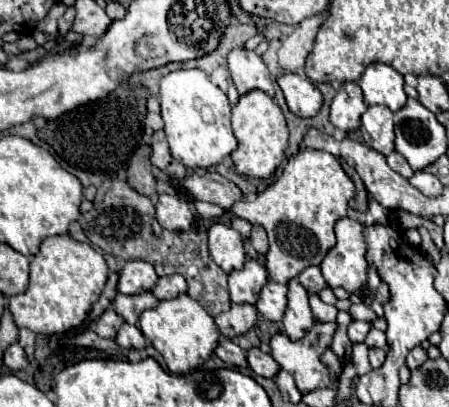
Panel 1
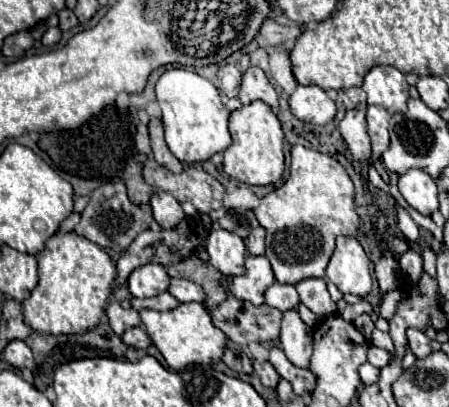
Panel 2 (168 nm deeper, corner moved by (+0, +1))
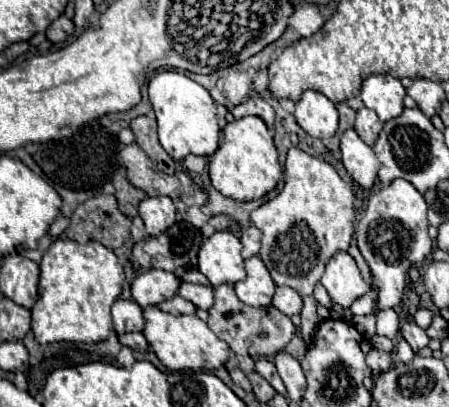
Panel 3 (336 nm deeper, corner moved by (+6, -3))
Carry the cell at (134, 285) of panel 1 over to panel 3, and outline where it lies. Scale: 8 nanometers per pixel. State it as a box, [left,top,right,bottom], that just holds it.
[132,269,178,307]

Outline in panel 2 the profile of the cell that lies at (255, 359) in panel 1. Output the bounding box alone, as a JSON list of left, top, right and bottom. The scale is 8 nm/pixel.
[254,361,280,389]

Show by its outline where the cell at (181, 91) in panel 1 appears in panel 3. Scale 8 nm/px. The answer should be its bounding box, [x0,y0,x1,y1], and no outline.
[148,71,220,161]

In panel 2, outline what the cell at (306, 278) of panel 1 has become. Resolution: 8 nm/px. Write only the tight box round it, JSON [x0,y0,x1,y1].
[296,279,336,319]

